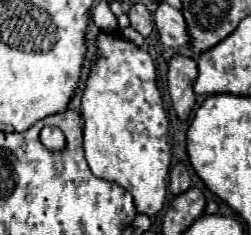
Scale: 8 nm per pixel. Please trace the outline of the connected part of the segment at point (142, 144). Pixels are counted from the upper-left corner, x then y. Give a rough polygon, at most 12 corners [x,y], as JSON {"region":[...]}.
{"region":[[108,32],[80,108],[94,176],[138,214],[172,156],[154,62]]}

